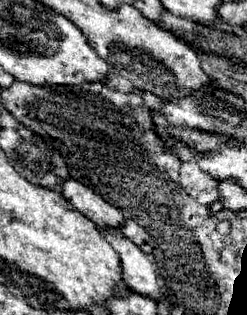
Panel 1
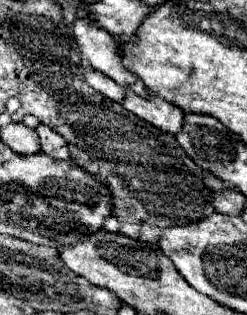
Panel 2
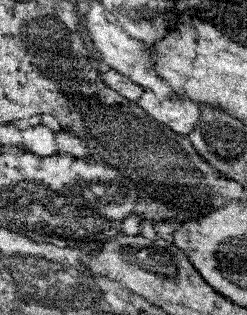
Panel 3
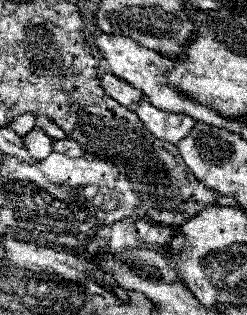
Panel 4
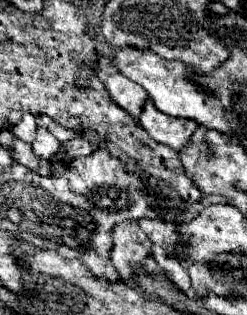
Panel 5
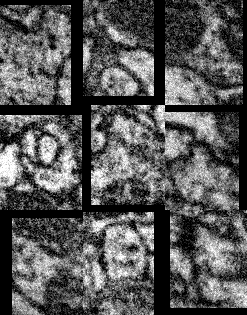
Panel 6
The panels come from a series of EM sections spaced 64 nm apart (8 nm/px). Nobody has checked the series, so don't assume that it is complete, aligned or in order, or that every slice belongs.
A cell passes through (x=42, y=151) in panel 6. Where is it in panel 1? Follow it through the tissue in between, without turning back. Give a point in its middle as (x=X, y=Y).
(x=231, y=196)

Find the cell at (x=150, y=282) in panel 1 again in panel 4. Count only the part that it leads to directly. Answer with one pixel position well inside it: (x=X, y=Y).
(x=144, y=69)

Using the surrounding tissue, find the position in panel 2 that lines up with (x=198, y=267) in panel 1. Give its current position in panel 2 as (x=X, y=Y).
(x=33, y=61)

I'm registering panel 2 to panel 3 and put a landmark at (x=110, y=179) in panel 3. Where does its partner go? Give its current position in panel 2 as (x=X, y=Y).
(x=98, y=182)

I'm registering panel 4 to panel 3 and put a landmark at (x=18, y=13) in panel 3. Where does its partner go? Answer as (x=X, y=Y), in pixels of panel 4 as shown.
(x=12, y=13)

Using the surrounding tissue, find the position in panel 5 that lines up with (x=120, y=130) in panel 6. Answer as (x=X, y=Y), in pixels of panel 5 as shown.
(x=112, y=135)

